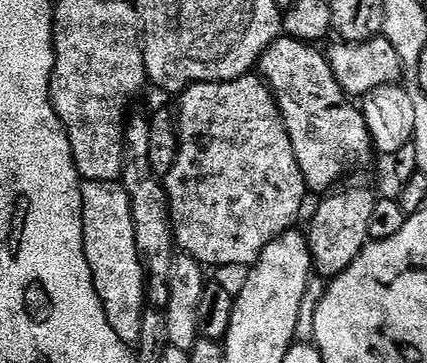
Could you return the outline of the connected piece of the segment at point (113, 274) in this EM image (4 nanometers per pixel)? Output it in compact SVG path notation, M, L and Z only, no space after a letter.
M89 180L84 181L80 188L83 206L83 258L91 267L91 276L95 280L95 292L99 295L99 301L103 303L109 326L122 338L124 344L131 346L139 339L139 329L143 323L145 311L145 269L136 248L136 236L133 234L131 200L122 185L115 182Z

